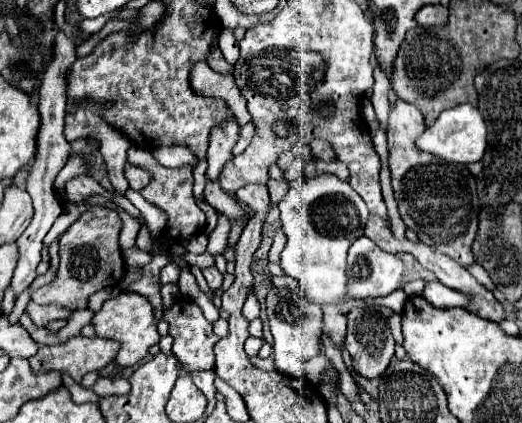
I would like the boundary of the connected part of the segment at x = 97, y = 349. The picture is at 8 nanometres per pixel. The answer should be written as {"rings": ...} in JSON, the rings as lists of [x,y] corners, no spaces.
{"rings":[[[77,335],[67,339],[65,343],[41,347],[33,357],[29,357],[29,363],[33,371],[67,371],[75,381],[81,381],[85,373],[101,371],[103,367],[113,363],[119,349],[121,343],[115,343],[115,339],[89,339]]]}

